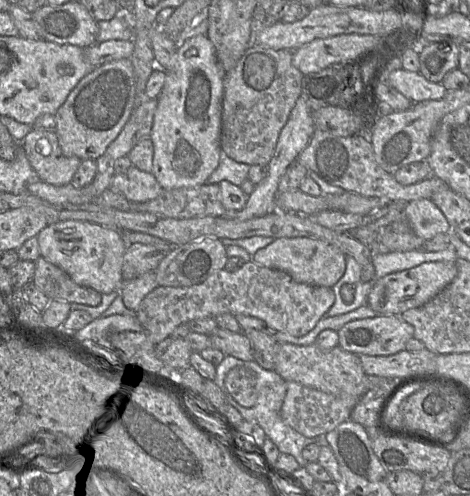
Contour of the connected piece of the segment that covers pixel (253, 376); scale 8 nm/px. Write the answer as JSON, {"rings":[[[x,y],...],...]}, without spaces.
{"rings":[[[252,360],[251,362],[255,362],[255,364],[263,370],[263,372],[257,373],[252,368],[237,366],[232,368],[225,378],[225,387],[227,392],[234,400],[236,400],[241,406],[245,408],[250,408],[256,403],[259,392],[264,386],[273,382],[282,382],[281,376],[279,376],[279,374],[277,374],[275,371],[262,368],[255,360]]]}

